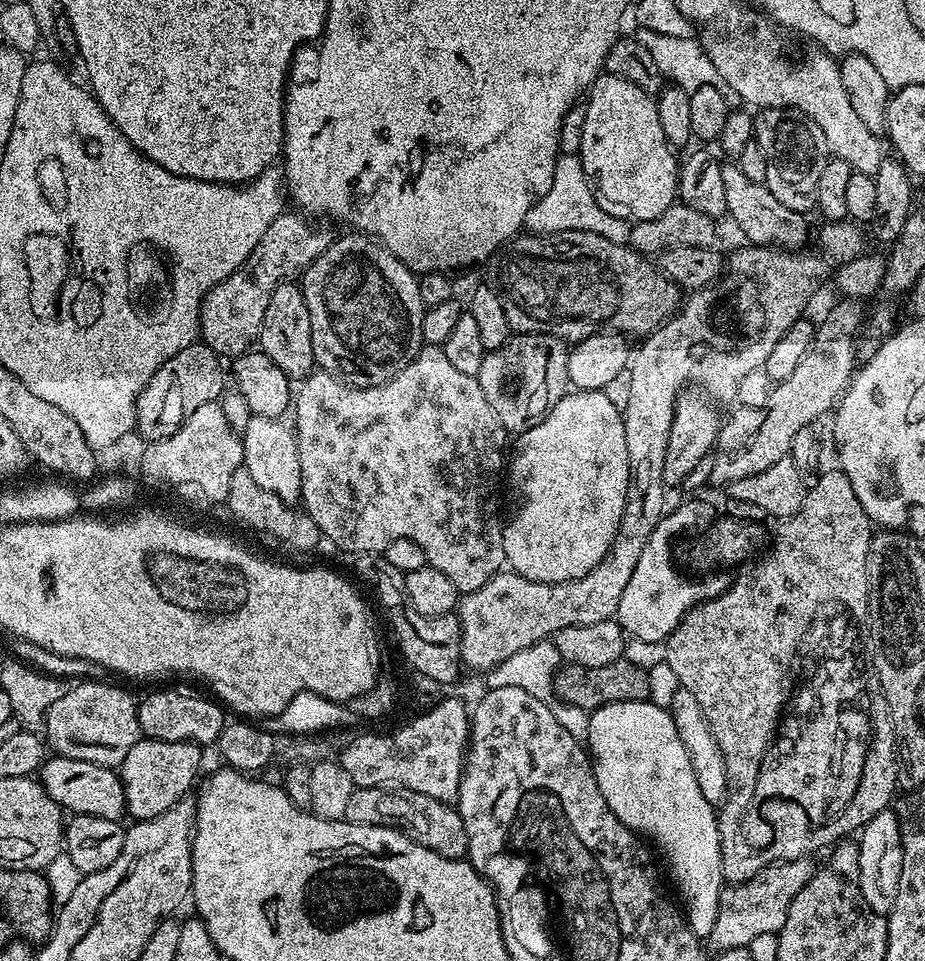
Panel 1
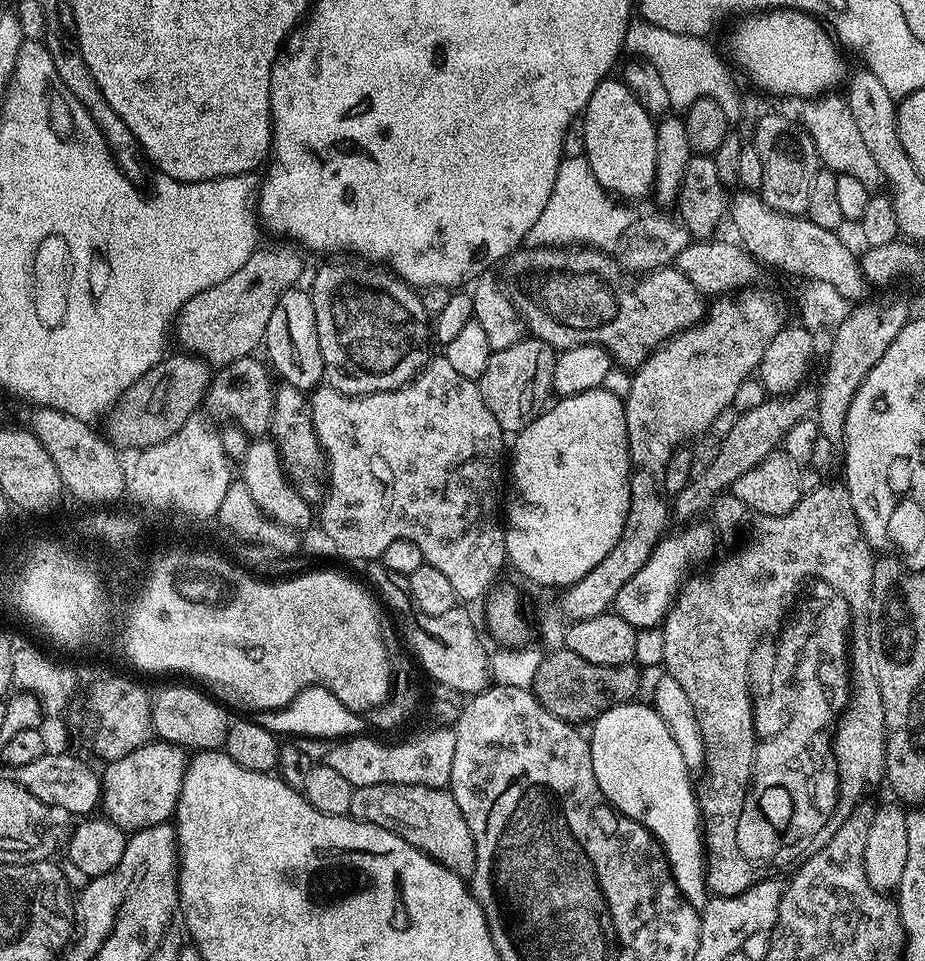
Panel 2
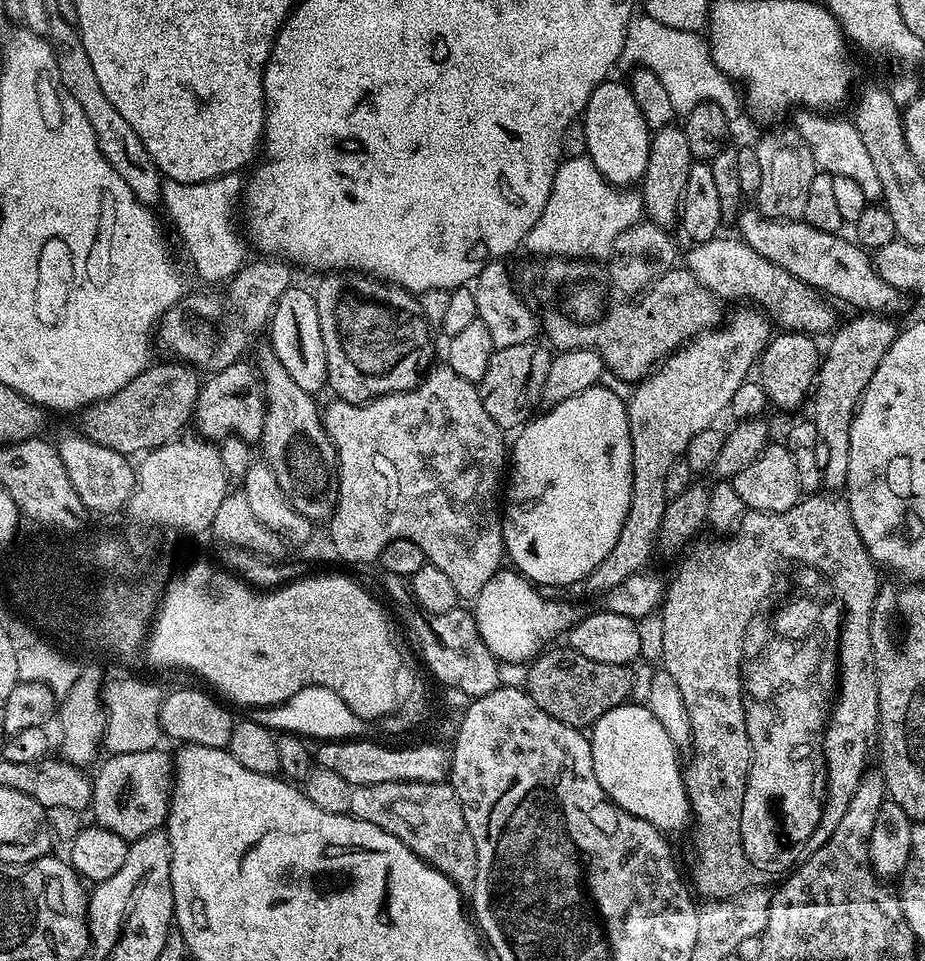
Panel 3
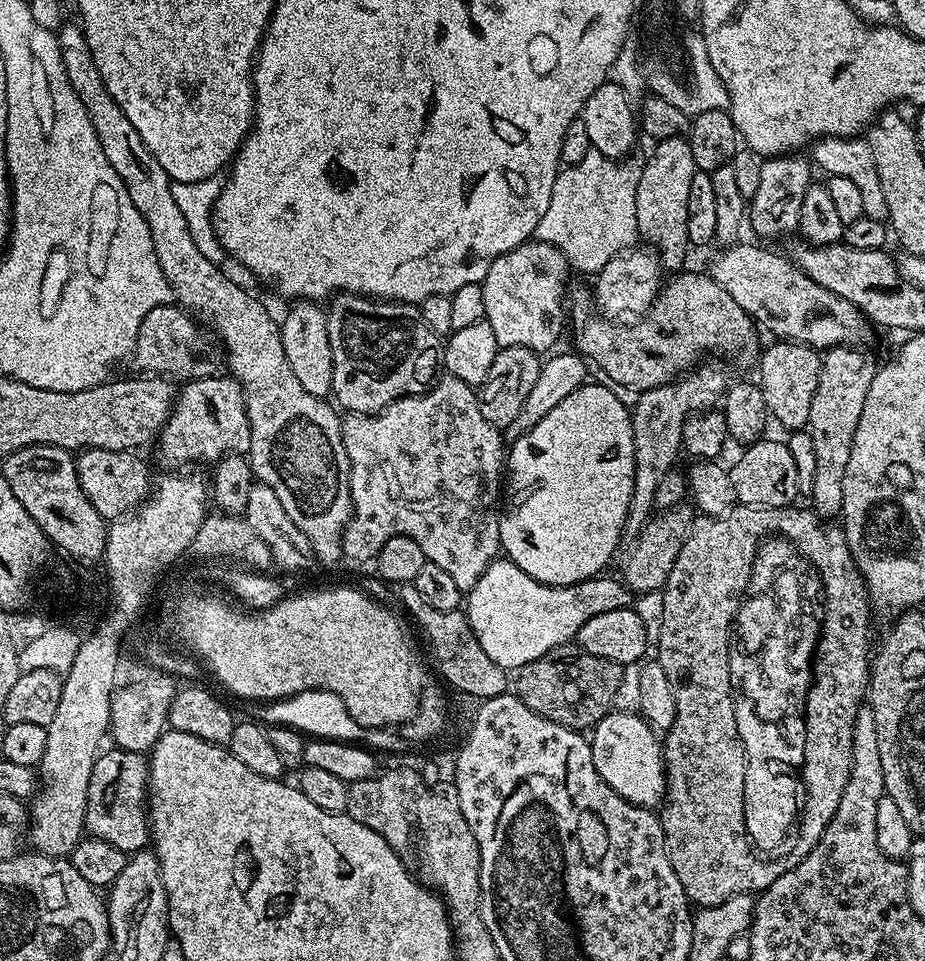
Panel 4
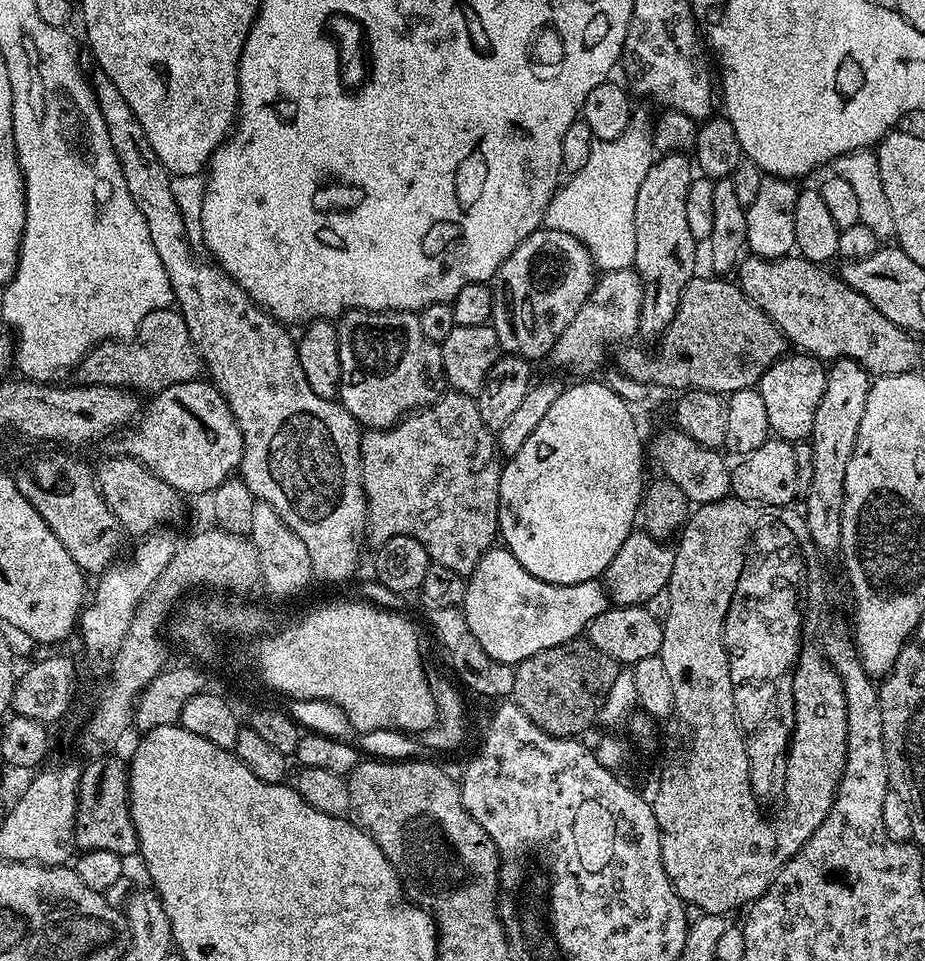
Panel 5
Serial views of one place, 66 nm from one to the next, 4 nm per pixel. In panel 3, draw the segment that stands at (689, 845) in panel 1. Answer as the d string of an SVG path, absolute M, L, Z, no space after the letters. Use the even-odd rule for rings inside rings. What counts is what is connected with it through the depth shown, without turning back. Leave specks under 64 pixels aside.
M625 702L619 704L614 710L602 714L590 728L592 741L592 757L594 758L594 774L598 778L598 786L608 795L612 803L617 804L622 810L650 822L654 827L665 834L680 832L690 824L690 805L688 791L684 789L684 773L682 760L678 755L676 744L662 730L662 722L650 714L650 710L643 703L632 704Z

